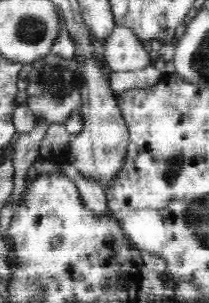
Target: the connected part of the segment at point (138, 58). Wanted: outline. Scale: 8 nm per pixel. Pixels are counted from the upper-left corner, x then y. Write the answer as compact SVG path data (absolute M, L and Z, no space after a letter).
M116 24L102 45L111 72L136 71L150 64L149 53L142 41L124 24Z

